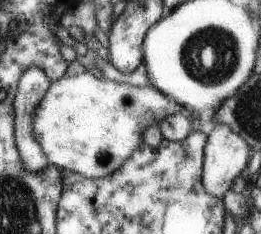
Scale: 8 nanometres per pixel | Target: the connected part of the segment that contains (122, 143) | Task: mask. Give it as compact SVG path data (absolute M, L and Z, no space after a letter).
M84 71L74 77L59 78L52 83L34 117L34 135L48 155L50 163L59 166L65 173L77 172L88 178L102 178L116 169L141 144L141 133L147 129L147 120L158 125L171 113L184 112L176 101L151 85L131 86L115 82L99 73Z

